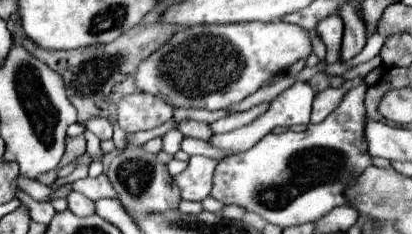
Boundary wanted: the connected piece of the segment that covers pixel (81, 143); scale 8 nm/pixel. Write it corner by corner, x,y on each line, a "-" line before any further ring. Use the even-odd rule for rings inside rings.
78,135
78,137
66,137
66,153
64,153
64,157
62,157
62,161
60,161
60,169
64,167
64,165
68,165
70,161
74,161
74,157
78,157
78,155
82,155
86,151
86,139
84,139
84,135

